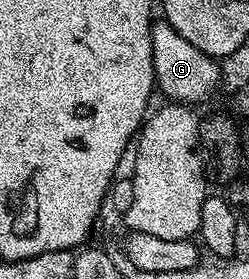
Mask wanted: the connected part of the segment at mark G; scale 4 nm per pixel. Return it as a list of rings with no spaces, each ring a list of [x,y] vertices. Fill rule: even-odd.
[[[164,21],[154,22],[151,29],[151,47],[153,57],[153,78],[158,92],[166,95],[166,100],[177,105],[197,105],[209,99],[222,86],[221,68],[214,56],[203,53],[187,41],[187,37],[179,37],[179,33]]]

